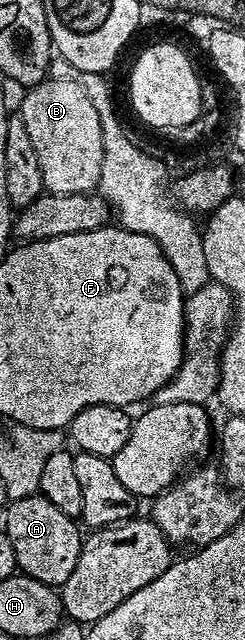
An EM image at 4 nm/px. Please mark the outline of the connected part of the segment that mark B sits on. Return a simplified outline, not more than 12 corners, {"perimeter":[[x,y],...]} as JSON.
{"perimeter":[[48,76],[21,117],[53,194],[92,193],[103,129],[85,88]]}

